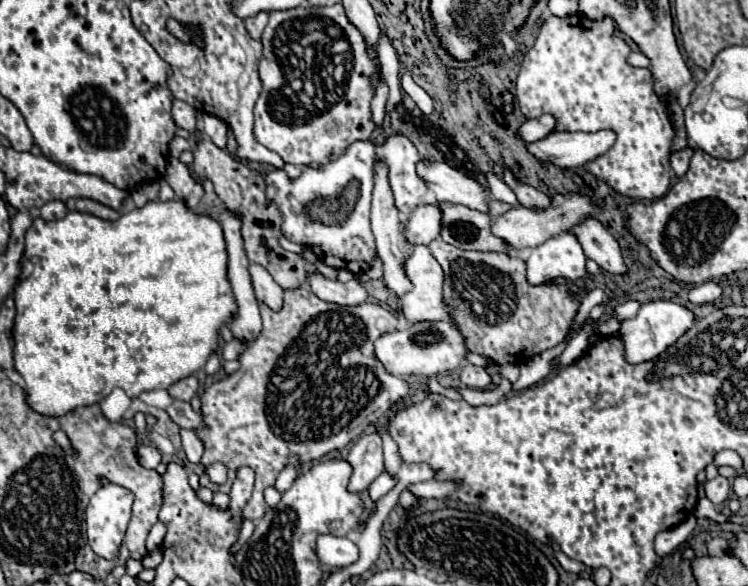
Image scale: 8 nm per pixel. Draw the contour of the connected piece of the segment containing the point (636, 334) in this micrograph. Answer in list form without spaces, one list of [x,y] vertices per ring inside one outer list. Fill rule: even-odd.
[[[650,301],[644,303],[636,317],[622,321],[620,339],[624,341],[624,357],[630,363],[644,363],[660,353],[664,353],[670,345],[674,345],[690,327],[694,325],[694,315],[686,307],[674,301]]]

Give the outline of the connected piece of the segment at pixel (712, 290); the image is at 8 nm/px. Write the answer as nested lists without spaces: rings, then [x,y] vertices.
[[[708,281],[708,283],[702,283],[694,289],[688,291],[688,299],[694,303],[694,305],[704,305],[704,303],[712,303],[716,299],[722,297],[722,285],[718,281]]]

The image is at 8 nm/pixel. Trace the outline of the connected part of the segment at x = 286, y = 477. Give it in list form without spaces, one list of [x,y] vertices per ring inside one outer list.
[[[286,467],[280,475],[278,475],[278,479],[276,479],[276,483],[274,483],[274,489],[276,491],[280,491],[280,493],[284,493],[292,483],[294,483],[294,479],[298,477],[298,471],[296,471],[296,467]]]

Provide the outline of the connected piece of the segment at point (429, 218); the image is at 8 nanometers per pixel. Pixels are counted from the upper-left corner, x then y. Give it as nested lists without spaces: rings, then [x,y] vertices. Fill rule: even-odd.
[[[420,205],[410,213],[404,225],[404,237],[412,245],[428,245],[440,235],[440,209],[434,205]]]

